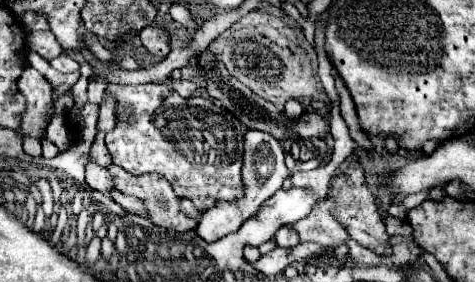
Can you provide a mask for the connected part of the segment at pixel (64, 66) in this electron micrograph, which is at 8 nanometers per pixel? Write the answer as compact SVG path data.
M61 54L57 56L55 60L51 60L51 66L59 72L73 72L73 70L79 70L79 64L75 60L71 60L67 54Z

